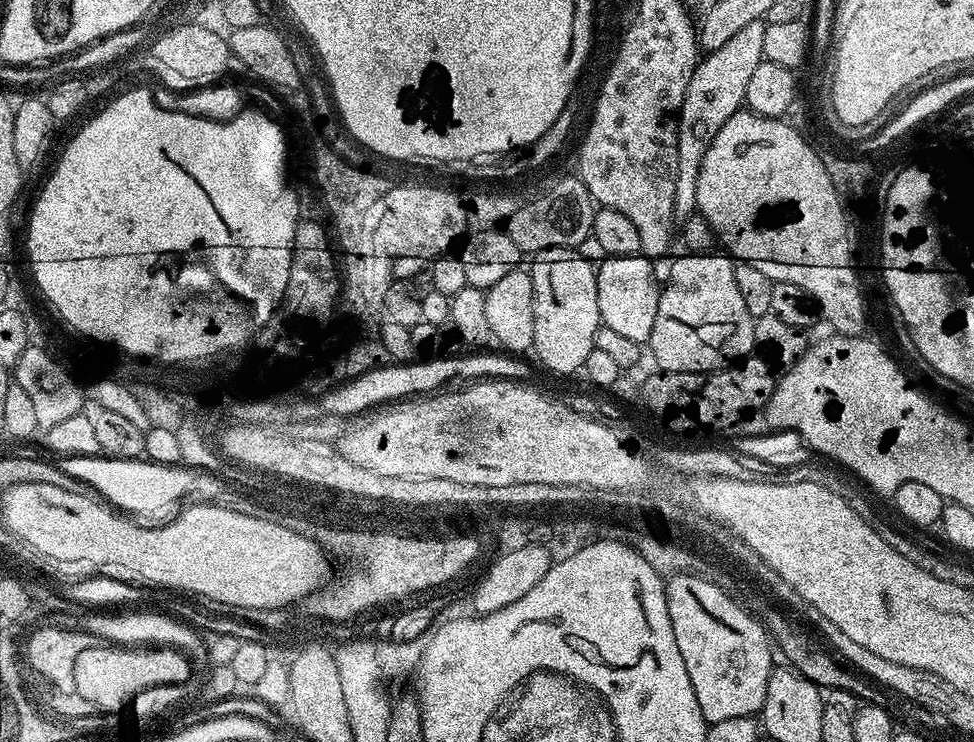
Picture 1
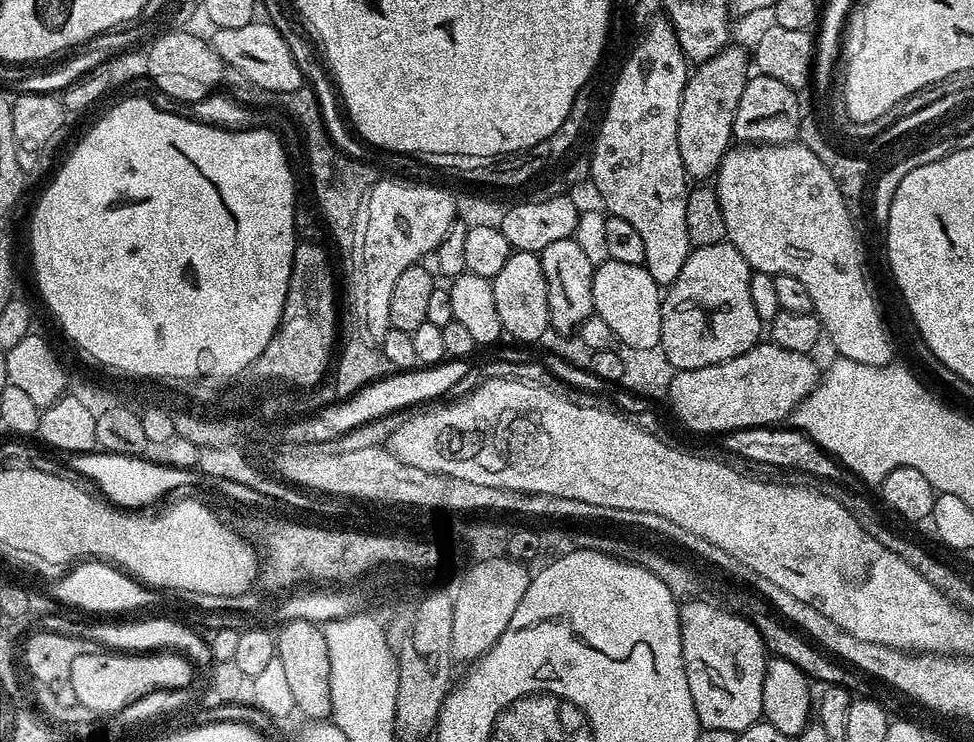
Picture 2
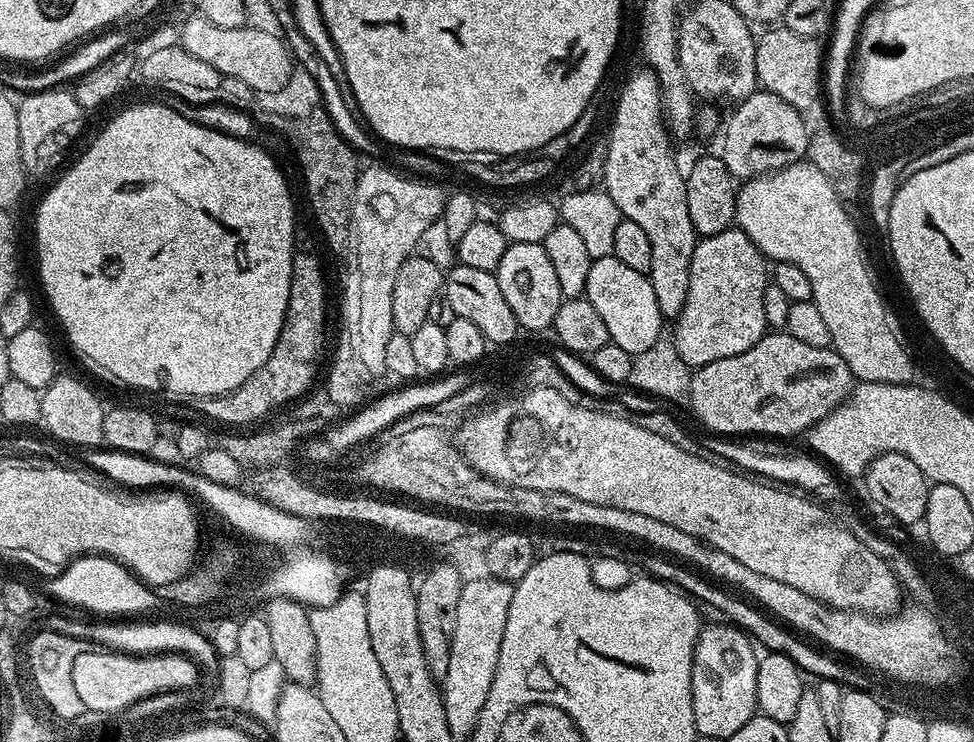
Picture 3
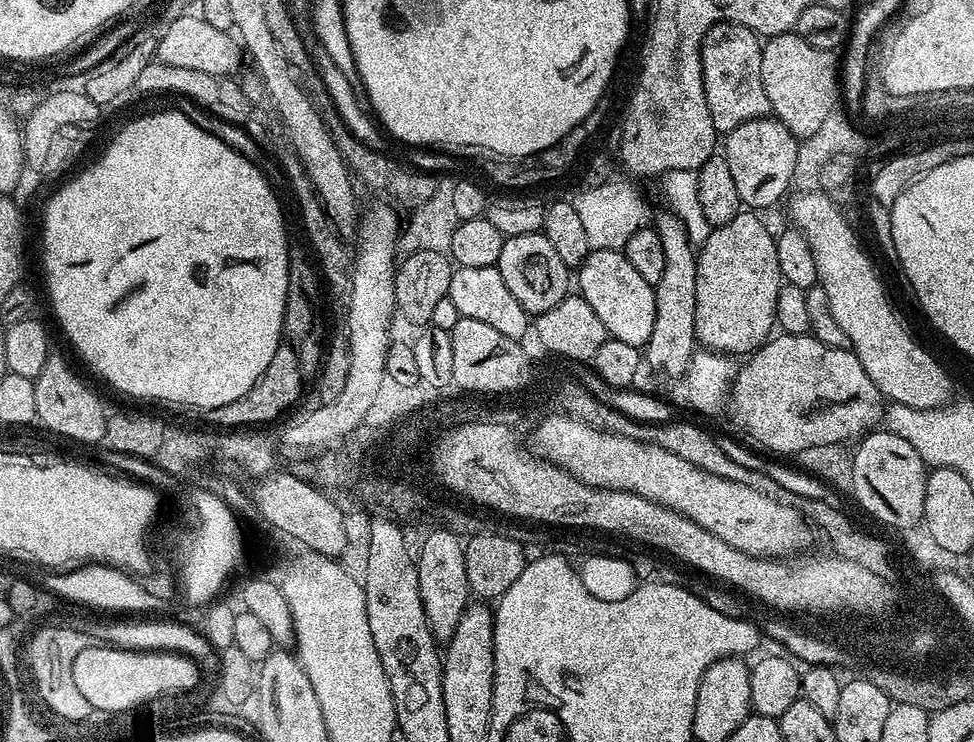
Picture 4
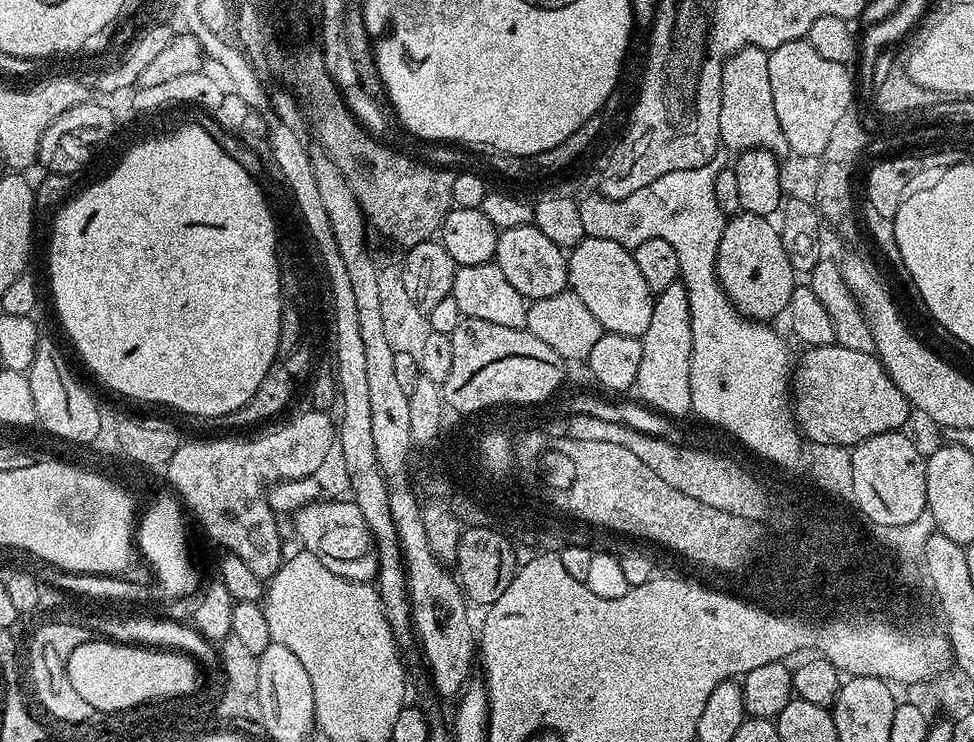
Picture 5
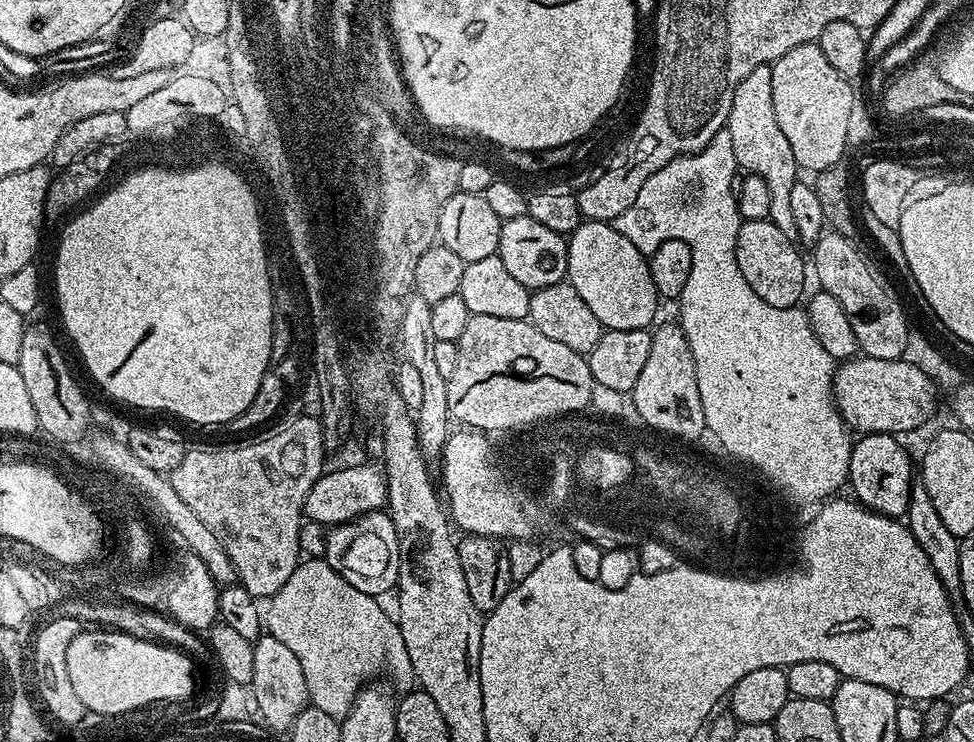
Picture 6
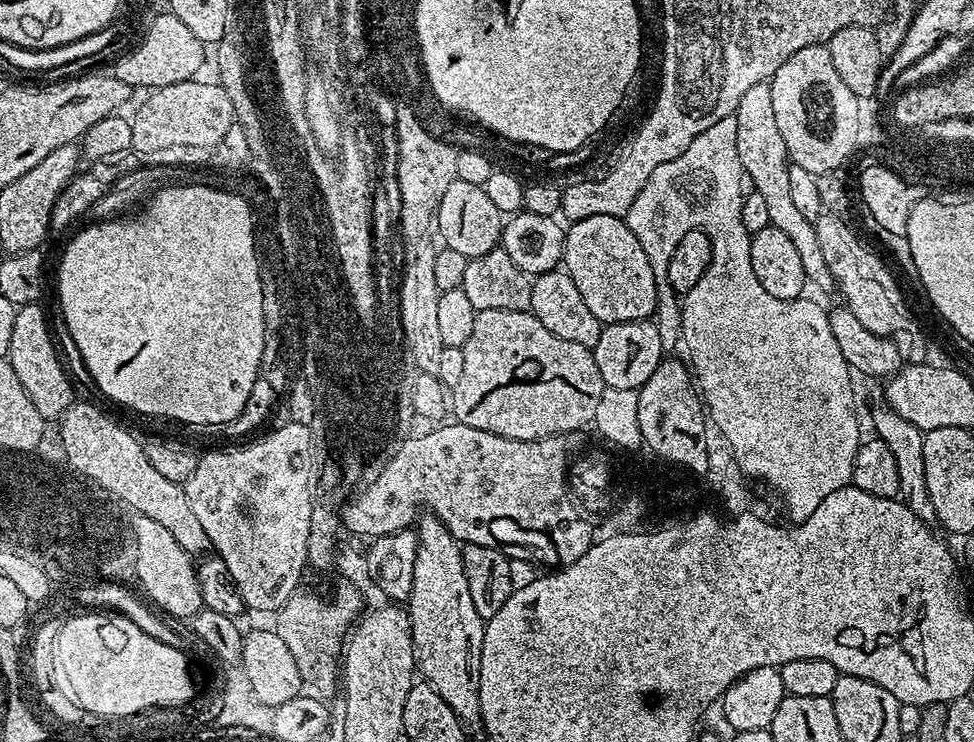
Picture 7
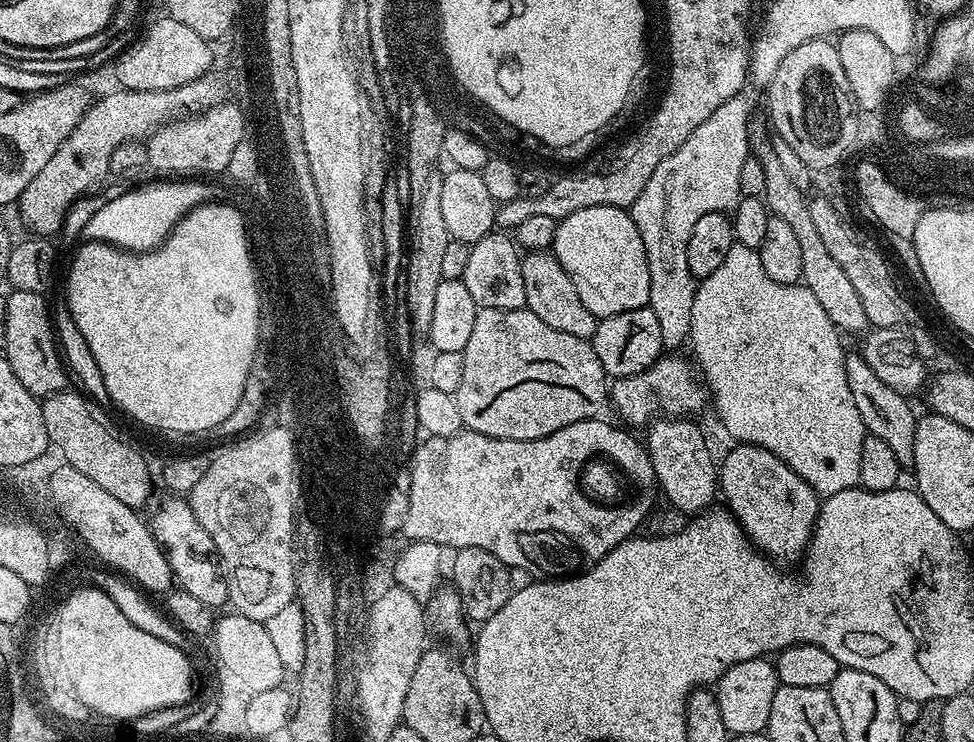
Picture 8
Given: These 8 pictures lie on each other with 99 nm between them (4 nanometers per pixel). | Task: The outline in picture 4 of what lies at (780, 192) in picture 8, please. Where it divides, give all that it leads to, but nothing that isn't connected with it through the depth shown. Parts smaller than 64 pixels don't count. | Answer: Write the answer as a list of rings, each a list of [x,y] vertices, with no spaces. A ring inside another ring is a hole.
[[[716,24],[707,32],[700,44],[700,57],[704,97],[706,104],[710,106],[710,122],[714,122],[717,133],[727,134],[730,130],[742,126],[742,122],[757,120],[771,113],[772,107],[762,86],[762,40],[756,33],[741,24]]]

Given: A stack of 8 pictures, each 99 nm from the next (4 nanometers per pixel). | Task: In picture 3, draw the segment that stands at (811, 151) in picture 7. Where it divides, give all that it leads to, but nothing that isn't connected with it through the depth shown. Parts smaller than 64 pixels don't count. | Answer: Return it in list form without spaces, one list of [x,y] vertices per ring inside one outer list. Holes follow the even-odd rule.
[[[783,26],[765,28],[768,29],[764,33],[759,33],[754,54],[757,85],[765,92],[778,94],[778,98],[790,102],[790,106],[807,110],[822,96],[825,49],[821,41],[802,38],[802,34],[794,34],[794,30]]]

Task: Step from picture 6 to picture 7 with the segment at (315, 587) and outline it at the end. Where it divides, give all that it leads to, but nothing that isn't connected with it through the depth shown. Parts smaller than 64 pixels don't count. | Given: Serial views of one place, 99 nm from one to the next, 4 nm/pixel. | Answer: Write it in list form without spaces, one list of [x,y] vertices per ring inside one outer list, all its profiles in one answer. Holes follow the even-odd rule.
[[[340,582],[336,593],[327,600],[324,596],[315,596],[312,592],[297,591],[275,613],[274,630],[286,642],[294,662],[298,662],[301,681],[308,684],[317,693],[337,691],[338,661],[342,656],[342,645],[349,635],[350,626],[357,623],[361,615],[362,597],[357,588],[348,582]]]

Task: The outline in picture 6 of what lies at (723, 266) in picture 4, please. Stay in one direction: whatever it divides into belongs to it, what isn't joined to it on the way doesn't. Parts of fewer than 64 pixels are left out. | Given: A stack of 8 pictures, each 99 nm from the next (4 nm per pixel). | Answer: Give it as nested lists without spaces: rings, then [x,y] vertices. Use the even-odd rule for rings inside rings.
[[[769,219],[745,220],[738,230],[736,252],[738,268],[742,270],[742,278],[746,278],[746,282],[750,282],[754,294],[758,294],[758,298],[762,298],[762,302],[770,302],[770,306],[795,308],[801,303],[802,297],[805,295],[804,264],[806,268],[806,260],[805,257],[804,260],[800,257],[799,250],[801,251],[797,241],[793,237],[782,234],[782,230],[778,230],[778,226],[774,226],[774,222]]]

